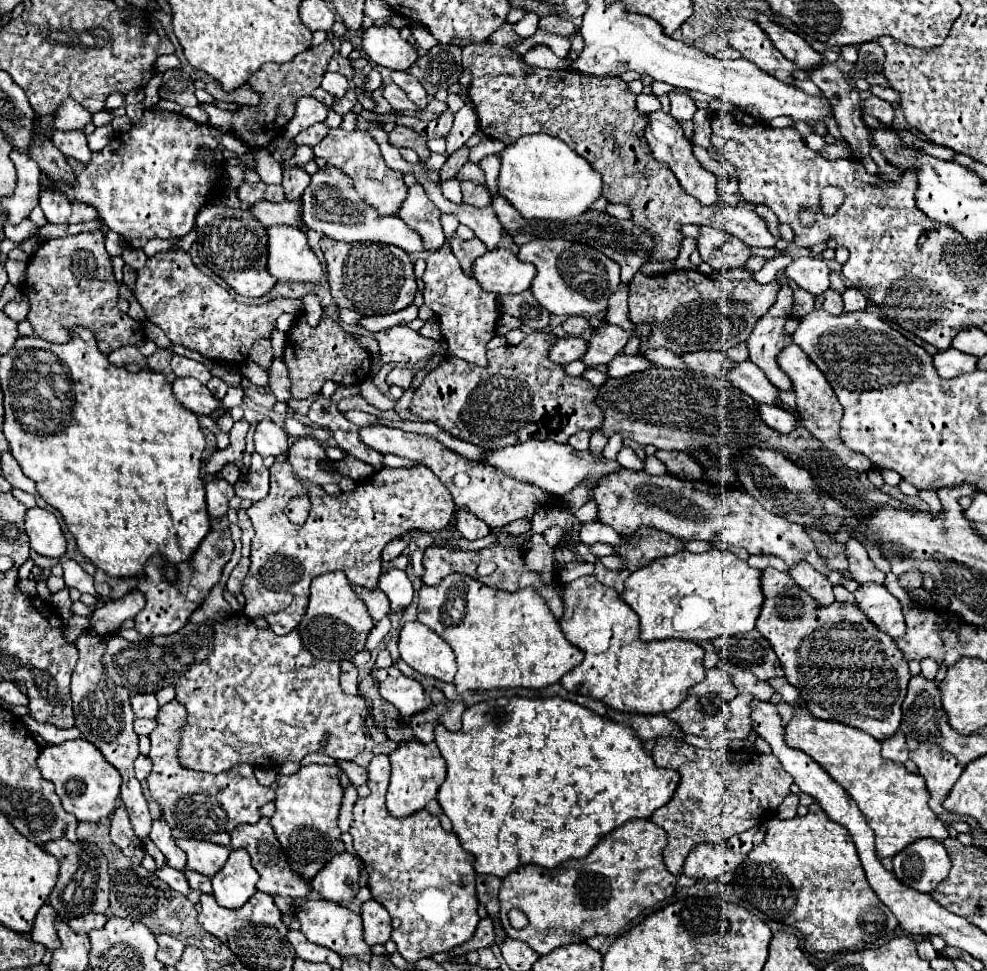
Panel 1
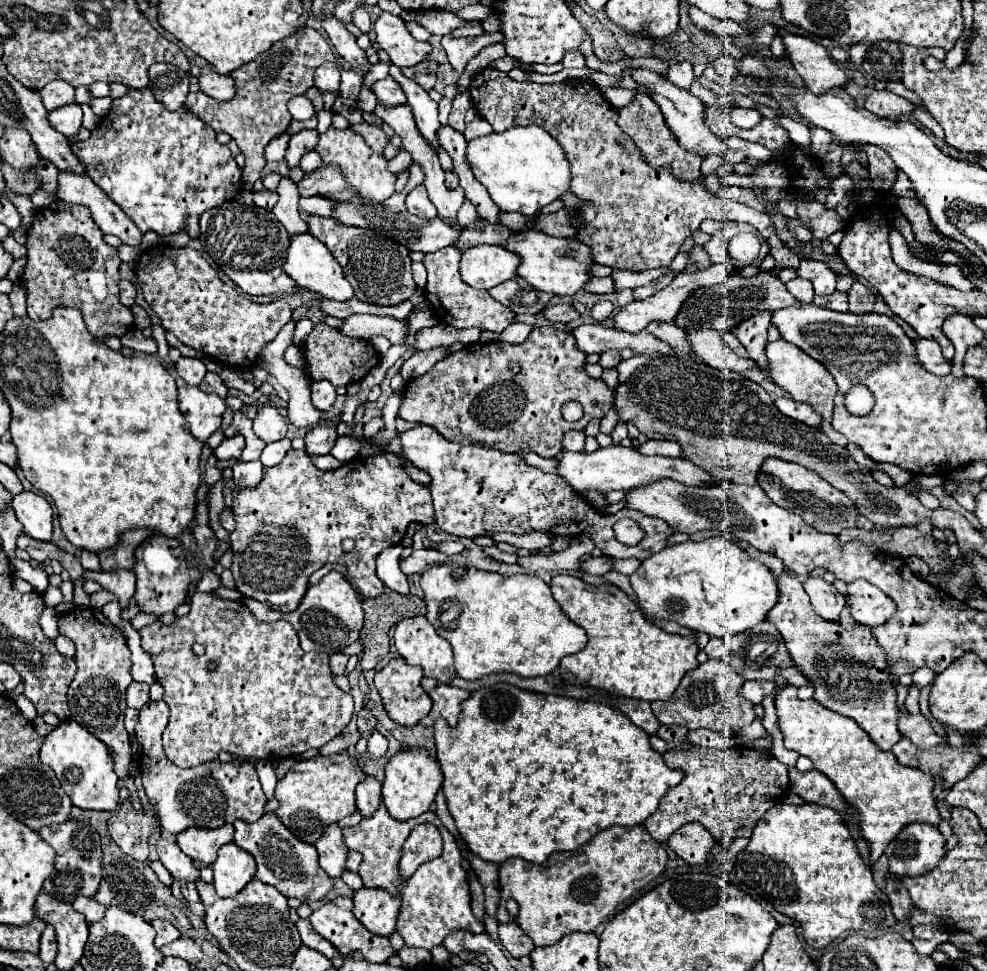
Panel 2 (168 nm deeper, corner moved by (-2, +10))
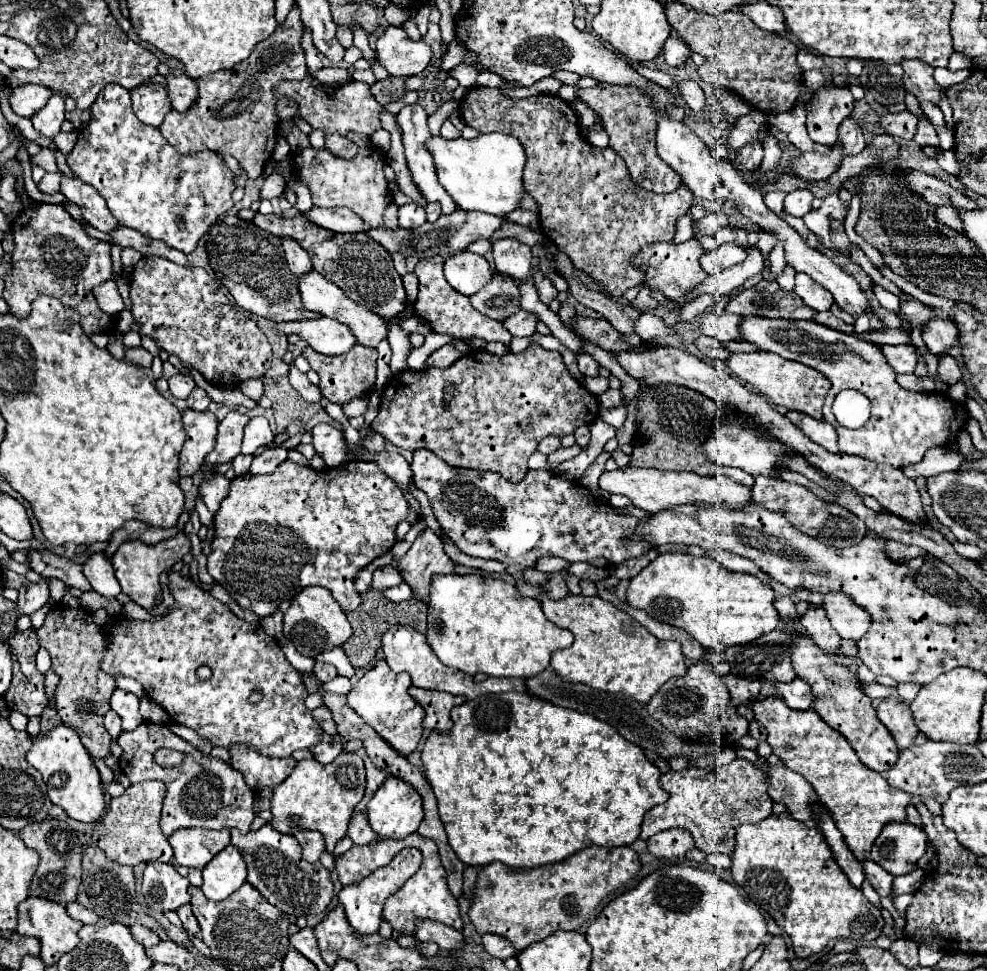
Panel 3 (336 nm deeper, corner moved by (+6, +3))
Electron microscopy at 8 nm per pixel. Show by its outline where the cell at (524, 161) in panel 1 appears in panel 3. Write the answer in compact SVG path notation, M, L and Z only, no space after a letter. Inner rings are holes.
M480 134L474 140L456 138L444 140L442 136L432 136L424 146L434 156L434 166L440 186L450 194L460 210L478 210L486 214L506 216L518 208L524 194L524 150L514 136L506 134Z

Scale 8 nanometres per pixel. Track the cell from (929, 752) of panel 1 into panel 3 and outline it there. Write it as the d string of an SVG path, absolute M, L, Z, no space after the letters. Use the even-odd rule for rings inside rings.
M884 698L878 706L878 720L892 732L900 750L912 746L918 728L914 726L910 704L902 698Z

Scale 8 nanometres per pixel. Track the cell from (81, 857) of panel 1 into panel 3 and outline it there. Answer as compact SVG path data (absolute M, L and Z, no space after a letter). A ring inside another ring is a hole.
M42 820L42 822L34 822L30 826L26 826L24 830L18 832L20 840L38 852L40 862L38 862L38 870L32 878L30 884L30 894L46 898L46 900L54 900L58 904L68 904L74 902L78 896L78 886L80 886L80 876L82 876L82 846L78 842L76 832L60 820Z

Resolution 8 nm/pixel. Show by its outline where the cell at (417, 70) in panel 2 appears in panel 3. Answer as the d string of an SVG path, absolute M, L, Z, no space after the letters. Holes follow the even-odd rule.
M388 76L384 80L376 80L372 86L370 86L370 92L372 96L384 106L384 104L390 104L390 102L396 102L404 96L404 78L394 78L394 76Z

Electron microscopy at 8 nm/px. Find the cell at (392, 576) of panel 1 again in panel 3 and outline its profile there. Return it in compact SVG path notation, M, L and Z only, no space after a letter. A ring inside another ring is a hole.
M398 584L394 588L384 590L384 596L390 598L392 602L402 602L402 600L410 600L412 598L412 590L408 584Z

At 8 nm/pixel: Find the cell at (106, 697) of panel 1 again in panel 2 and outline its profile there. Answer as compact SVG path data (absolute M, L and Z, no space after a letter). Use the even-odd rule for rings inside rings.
M92 607L62 613L58 627L60 633L70 637L76 645L74 659L78 665L78 673L68 687L68 707L72 711L72 719L108 747L108 753L114 757L116 775L120 779L128 779L130 763L132 763L132 747L130 747L130 735L124 729L122 715L128 707L126 687L132 683L132 675L130 675L132 661L126 639L100 609L92 609Z

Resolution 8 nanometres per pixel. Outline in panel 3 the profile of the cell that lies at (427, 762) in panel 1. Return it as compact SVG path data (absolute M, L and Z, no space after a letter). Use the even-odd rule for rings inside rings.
M390 776L368 802L366 818L380 838L406 838L424 818L422 798L410 784Z

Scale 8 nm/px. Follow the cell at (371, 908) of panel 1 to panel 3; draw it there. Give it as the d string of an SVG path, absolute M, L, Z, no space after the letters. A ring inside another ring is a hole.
M406 848L388 866L378 868L374 874L370 874L362 882L356 882L354 886L344 886L340 890L338 900L346 908L346 918L348 918L348 922L352 924L352 928L358 934L374 934L374 932L378 932L378 926L382 922L382 906L384 906L384 900L390 894L394 894L398 888L402 888L404 882L420 868L420 864L422 864L422 854L418 850Z

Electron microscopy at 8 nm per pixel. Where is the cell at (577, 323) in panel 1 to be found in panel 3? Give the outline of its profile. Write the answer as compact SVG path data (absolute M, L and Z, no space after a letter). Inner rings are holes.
M520 310L518 314L514 314L514 318L506 318L506 322L502 324L512 334L512 338L518 338L518 336L532 336L536 332L536 322L538 320L534 314Z

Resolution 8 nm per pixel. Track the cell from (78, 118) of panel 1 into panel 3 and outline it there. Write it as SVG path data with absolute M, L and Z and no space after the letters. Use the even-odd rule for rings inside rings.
M26 84L26 86L18 86L12 90L10 96L10 108L24 118L30 118L32 114L36 114L52 96L50 88L46 86L38 86L38 84Z

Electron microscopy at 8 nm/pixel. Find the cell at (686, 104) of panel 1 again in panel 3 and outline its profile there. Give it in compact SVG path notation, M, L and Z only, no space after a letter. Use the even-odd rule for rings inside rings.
M670 34L668 40L664 42L662 54L664 54L666 64L670 64L670 66L682 66L682 64L690 58L692 50L690 50L690 46L684 42L684 38L680 38L678 34Z

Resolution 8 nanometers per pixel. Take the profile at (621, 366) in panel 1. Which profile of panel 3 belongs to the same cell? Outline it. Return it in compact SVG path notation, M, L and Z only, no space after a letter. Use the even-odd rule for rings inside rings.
M580 352L576 356L576 362L578 362L578 370L584 374L584 376L598 376L598 368L600 364L586 352Z

